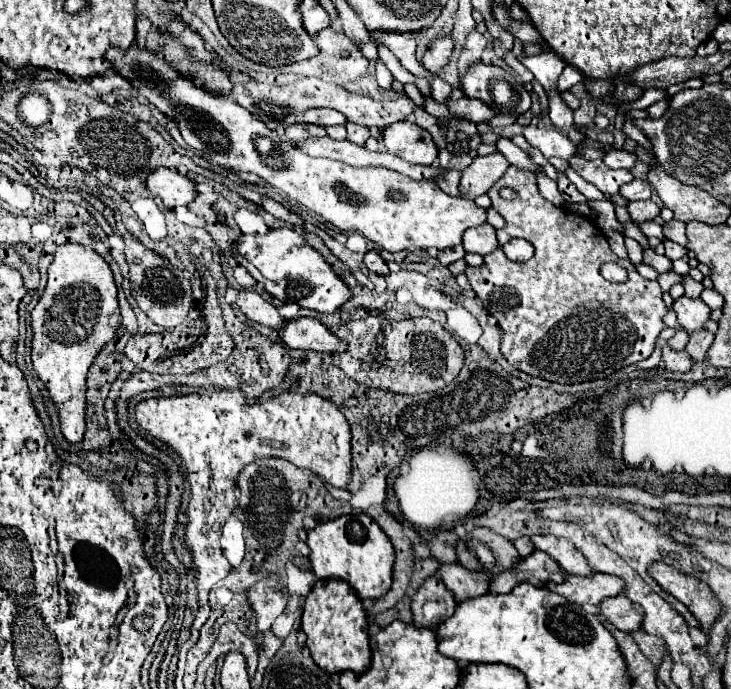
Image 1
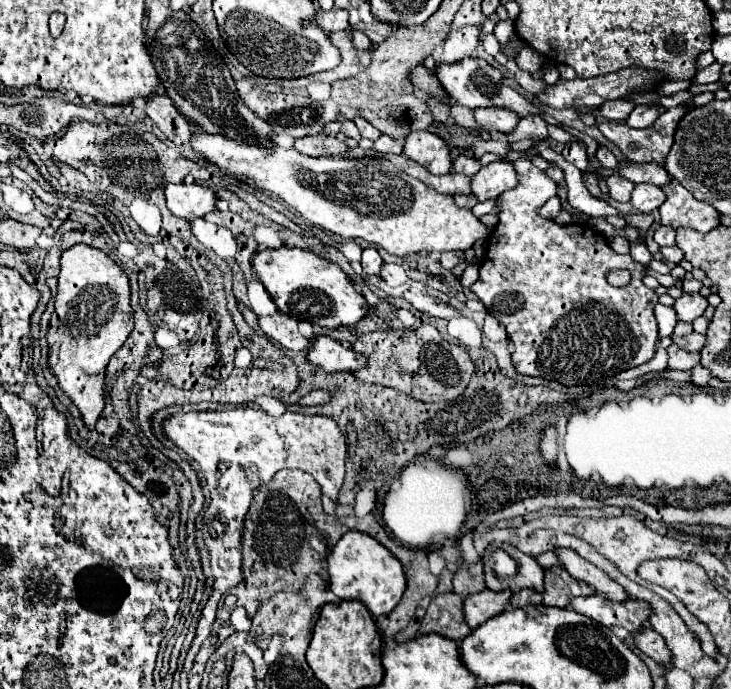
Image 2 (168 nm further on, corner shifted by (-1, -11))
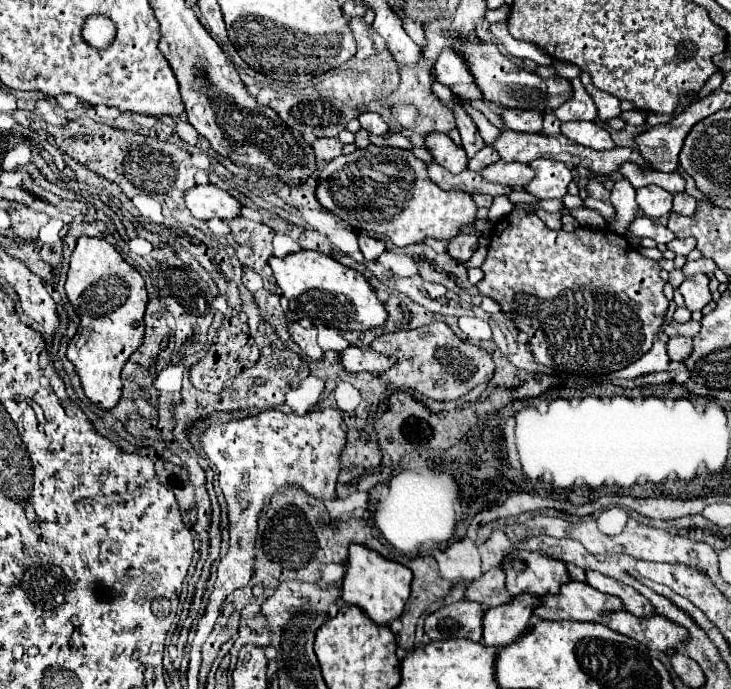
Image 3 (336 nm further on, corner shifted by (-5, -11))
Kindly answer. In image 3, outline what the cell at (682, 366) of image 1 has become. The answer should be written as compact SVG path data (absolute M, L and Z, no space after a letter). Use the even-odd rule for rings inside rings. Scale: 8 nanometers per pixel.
M677 335L677 337L669 337L667 341L667 355L671 361L681 361L685 359L685 355L689 355L691 351L691 337L683 337L683 335Z

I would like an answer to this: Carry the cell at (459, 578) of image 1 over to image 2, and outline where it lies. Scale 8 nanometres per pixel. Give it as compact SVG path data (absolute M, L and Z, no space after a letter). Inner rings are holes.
M485 589L485 591L479 591L479 593L465 597L463 611L465 611L467 625L473 629L473 627L481 625L481 621L491 619L493 615L499 615L505 609L505 605L509 603L511 595L513 593L509 589L503 589L499 593Z

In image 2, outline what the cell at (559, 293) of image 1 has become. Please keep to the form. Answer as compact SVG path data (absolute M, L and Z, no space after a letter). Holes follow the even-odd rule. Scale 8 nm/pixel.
M517 159L517 161L513 161L513 167L515 167L515 171L517 171L519 183L517 183L515 189L505 191L503 195L497 197L497 203L499 203L499 213L497 213L499 225L497 225L497 229L489 235L487 253L485 253L485 259L483 259L483 263L481 263L481 269L479 269L479 281L473 283L469 289L483 301L485 309L487 309L491 315L495 315L499 323L505 325L507 335L509 335L509 339L511 339L511 343L513 343L513 347L515 347L511 359L513 359L513 365L515 365L517 373L529 375L529 377L541 377L541 379L547 379L547 381L557 381L557 383L561 383L561 385L571 387L571 385L599 383L599 381L603 381L603 379L607 379L607 377L613 377L613 375L625 371L625 369L639 367L639 365L651 361L651 359L655 357L655 349L657 349L657 341L659 341L659 337L657 337L657 321L655 321L655 315L653 315L653 307L655 307L655 303L657 303L657 295L655 295L653 289L645 287L643 281L641 281L643 275L645 275L645 267L639 265L639 263L635 263L635 261L631 259L631 255L619 255L619 253L615 253L615 251L609 247L607 239L601 237L599 233L595 233L595 231L593 231L591 227L587 227L587 225L565 225L565 227L561 227L561 225L557 225L555 221L541 217L541 215L539 215L539 207L541 207L545 201L549 201L549 199L557 193L557 183L555 183L553 179L549 179L541 169L537 169L535 165L531 165L529 159ZM613 269L629 269L629 271L631 271L631 281L629 281L629 285L625 285L625 287L613 287L613 285L609 285L607 273L613 271Z

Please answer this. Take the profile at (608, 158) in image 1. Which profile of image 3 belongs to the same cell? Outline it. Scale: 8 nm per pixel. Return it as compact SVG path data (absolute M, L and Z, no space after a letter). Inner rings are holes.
M573 121L573 123L561 123L561 133L569 139L573 139L575 143L581 143L585 147L593 147L593 149L609 149L613 147L613 139L607 133L607 129L603 129L601 125L593 123L593 121Z

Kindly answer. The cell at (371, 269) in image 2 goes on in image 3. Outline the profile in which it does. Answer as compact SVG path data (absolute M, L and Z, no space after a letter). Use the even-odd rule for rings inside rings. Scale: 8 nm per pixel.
M361 235L359 237L359 249L363 251L367 261L375 261L385 251L385 243L381 239L373 239L369 235Z

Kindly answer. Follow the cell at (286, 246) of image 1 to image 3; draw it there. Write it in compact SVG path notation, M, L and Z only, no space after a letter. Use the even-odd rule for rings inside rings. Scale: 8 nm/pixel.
M299 251L285 257L271 257L277 287L289 301L289 311L301 319L309 319L313 325L325 325L341 331L367 331L387 321L385 305L377 299L373 287L363 273L341 265L329 255L317 251Z

